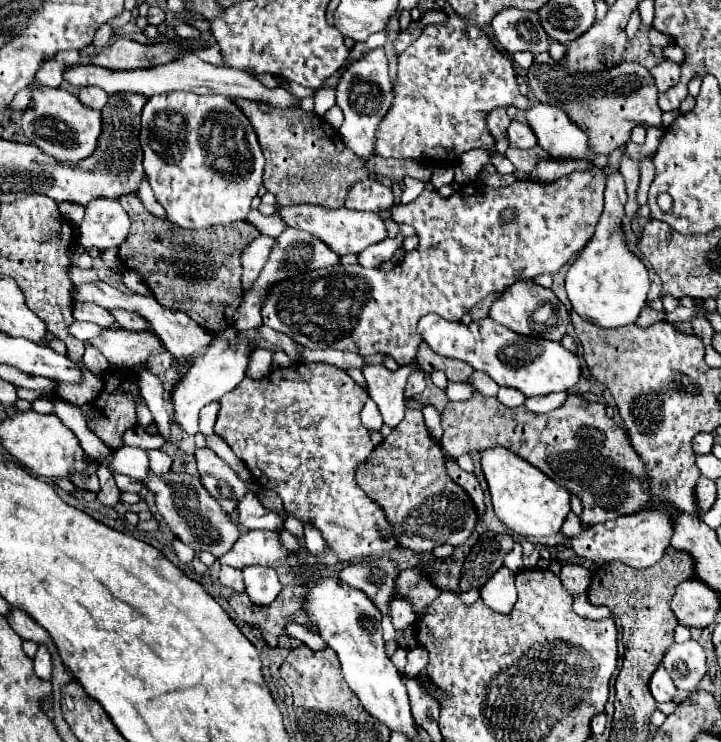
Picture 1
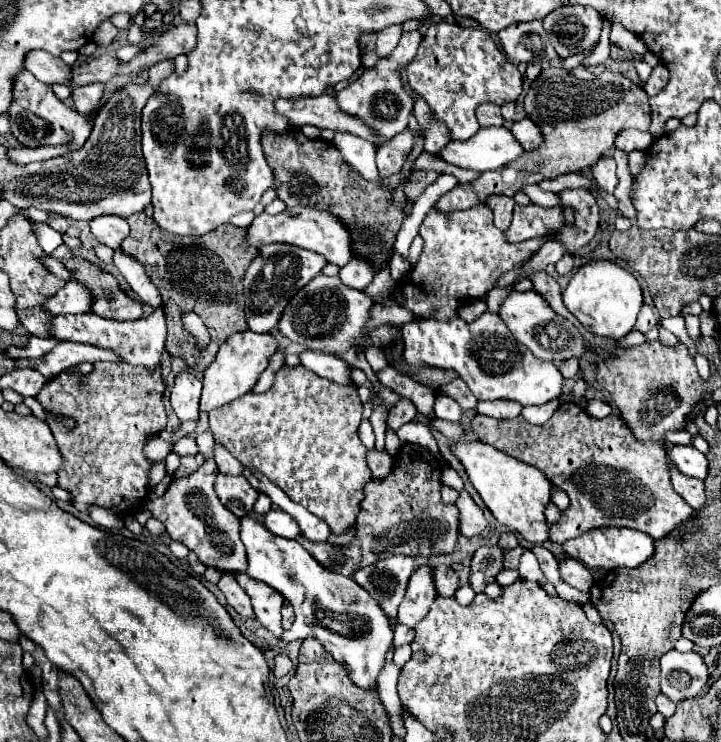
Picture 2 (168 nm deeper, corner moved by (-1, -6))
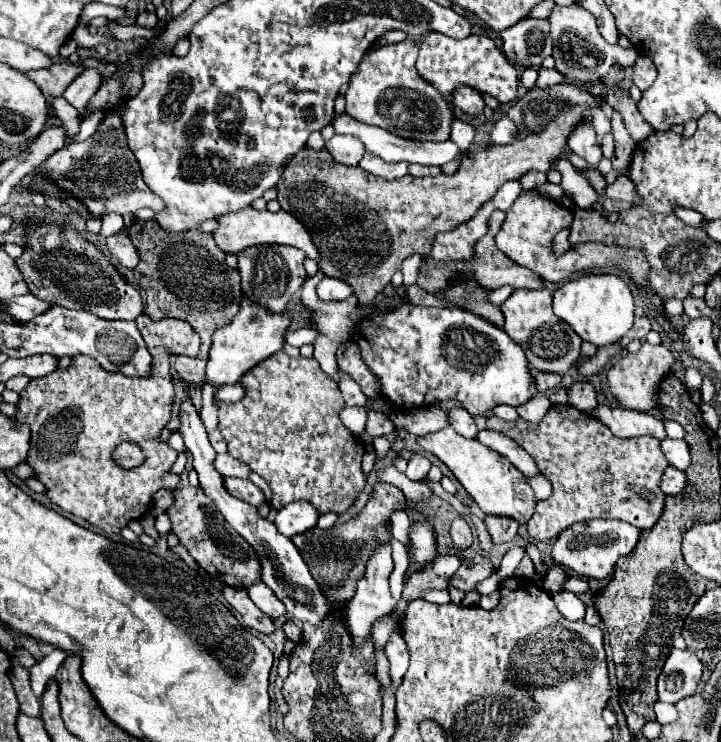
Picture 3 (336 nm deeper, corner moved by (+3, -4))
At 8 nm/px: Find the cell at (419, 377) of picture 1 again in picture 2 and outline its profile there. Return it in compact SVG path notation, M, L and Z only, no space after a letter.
M400 398L398 404L390 410L388 420L386 420L386 426L388 426L388 430L394 430L396 432L402 424L410 422L414 416L416 416L414 404L410 404L410 400L406 400L406 398Z

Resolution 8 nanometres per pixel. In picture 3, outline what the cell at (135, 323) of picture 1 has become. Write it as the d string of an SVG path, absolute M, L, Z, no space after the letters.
M28 220L28 246L16 260L30 292L56 306L88 310L106 320L136 320L142 312L140 292L128 284L108 258L70 226Z

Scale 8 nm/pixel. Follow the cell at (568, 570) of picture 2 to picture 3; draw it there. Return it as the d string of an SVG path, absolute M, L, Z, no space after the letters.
M554 564L548 572L546 572L546 576L544 576L544 588L548 590L548 592L552 592L552 594L556 594L556 592L560 592L562 590L562 586L564 586L564 582L570 578L570 574L564 570L564 566L560 566L560 564Z

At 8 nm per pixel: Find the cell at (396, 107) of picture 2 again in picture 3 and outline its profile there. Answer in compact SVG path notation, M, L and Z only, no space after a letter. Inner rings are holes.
M412 38L370 50L362 58L356 74L350 80L346 92L346 112L356 120L362 120L364 124L386 128L388 132L394 132L398 136L444 142L450 138L450 122L454 120L454 114L450 112L450 106L446 106L442 96L438 96L438 90L416 74L416 58L418 44ZM408 108L412 112L402 122L402 112L406 112Z

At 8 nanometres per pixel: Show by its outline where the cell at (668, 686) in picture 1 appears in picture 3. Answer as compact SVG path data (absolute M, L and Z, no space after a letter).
M656 702L654 704L654 712L656 712L656 720L660 724L670 724L678 718L678 712L674 708L674 704L666 704L666 702Z

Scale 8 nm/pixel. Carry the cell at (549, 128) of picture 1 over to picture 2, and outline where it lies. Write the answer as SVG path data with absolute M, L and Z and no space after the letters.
M522 118L518 122L512 124L510 132L514 134L514 138L520 142L520 146L524 150L532 150L540 144L542 140L542 134L540 134L540 128L530 120L530 118Z

